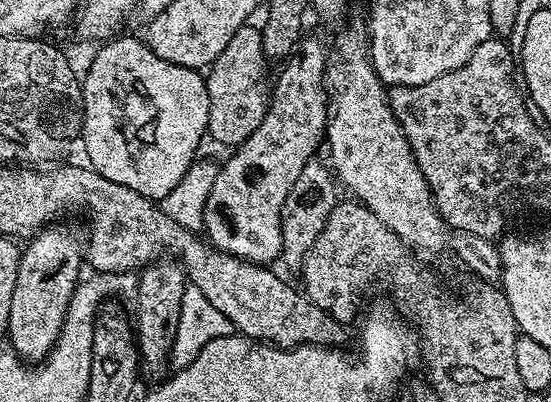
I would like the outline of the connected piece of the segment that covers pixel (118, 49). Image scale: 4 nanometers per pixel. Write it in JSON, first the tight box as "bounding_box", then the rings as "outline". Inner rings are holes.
{"bounding_box":[82,36,210,203],"outline":[[[115,36],[107,43],[101,44],[96,53],[96,58],[88,65],[88,74],[83,74],[82,88],[84,90],[84,128],[82,130],[82,146],[84,153],[88,156],[87,164],[96,172],[101,173],[106,179],[118,183],[122,187],[130,187],[130,191],[138,191],[138,195],[146,195],[160,203],[170,195],[174,187],[178,186],[186,171],[191,167],[200,152],[200,140],[205,140],[208,132],[208,112],[210,111],[210,95],[208,94],[208,83],[205,74],[198,69],[182,67],[178,63],[170,63],[166,59],[158,59],[152,48],[143,40],[136,37]]]}

